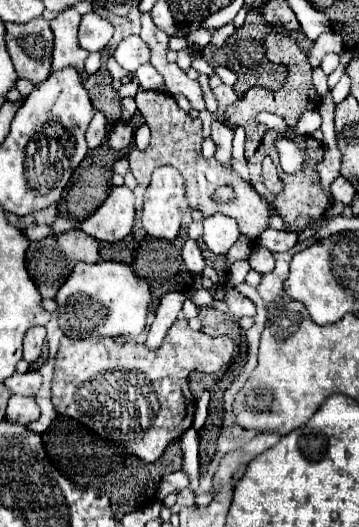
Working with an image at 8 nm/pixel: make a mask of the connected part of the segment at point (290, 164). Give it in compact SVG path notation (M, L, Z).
M278 134L274 144L276 144L278 156L280 156L280 168L286 174L296 174L298 170L302 170L302 164L306 162L306 152L300 144L294 142L294 138Z

